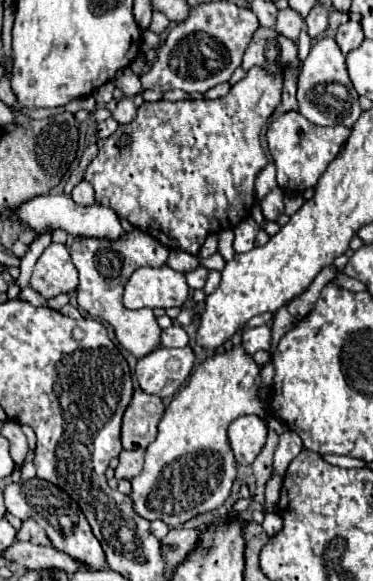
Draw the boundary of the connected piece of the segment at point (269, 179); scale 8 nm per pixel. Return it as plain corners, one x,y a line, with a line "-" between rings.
272,162
260,170
258,178
256,178
256,198
262,200
270,190
274,190
278,186
276,181
276,168

